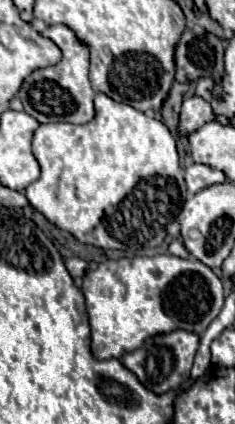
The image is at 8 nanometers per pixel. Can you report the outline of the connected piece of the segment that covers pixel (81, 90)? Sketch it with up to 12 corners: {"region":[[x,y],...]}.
{"region":[[64,24],[42,36],[64,58],[18,96],[40,124],[94,118],[88,46]]}

